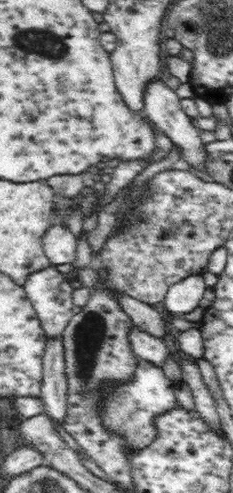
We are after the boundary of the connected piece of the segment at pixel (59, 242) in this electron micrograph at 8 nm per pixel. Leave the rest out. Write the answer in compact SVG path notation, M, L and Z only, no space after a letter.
M56 223L50 226L41 243L51 265L71 264L76 259L77 237L65 226Z

